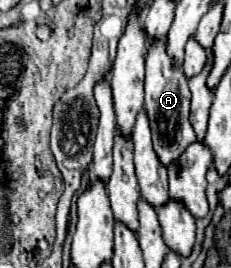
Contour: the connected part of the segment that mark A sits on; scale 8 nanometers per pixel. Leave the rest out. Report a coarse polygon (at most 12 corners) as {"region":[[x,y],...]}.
{"region":[[147,50],[145,110],[153,148],[169,166],[195,142],[189,78]]}

